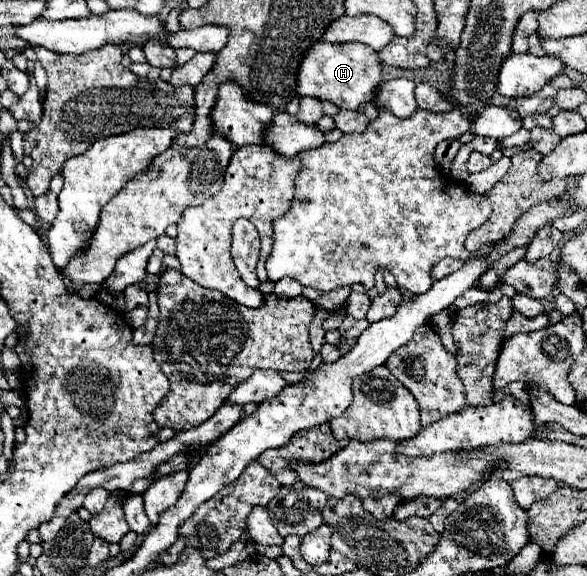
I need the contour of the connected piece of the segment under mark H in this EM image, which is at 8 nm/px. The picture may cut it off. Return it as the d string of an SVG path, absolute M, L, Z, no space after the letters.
M317 41L307 53L303 53L303 61L299 63L297 73L297 95L315 97L333 101L339 109L357 109L361 103L373 101L375 87L381 77L381 61L375 55L375 49L359 43L343 43L331 45L325 41Z

